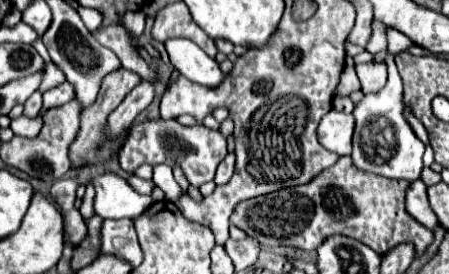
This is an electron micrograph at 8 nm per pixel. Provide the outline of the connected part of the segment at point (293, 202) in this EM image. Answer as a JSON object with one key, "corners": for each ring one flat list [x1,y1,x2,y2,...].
{"corners":[[339,157,335,167,325,169,305,185,287,187,269,195,241,201,233,209,231,223,267,247,317,251,325,239,345,235,369,245,379,255,385,255,385,251,393,249,395,245,409,241,417,247,419,255,431,243,433,235,405,209,409,185,409,181,387,179,361,171,353,165,351,157]]}

